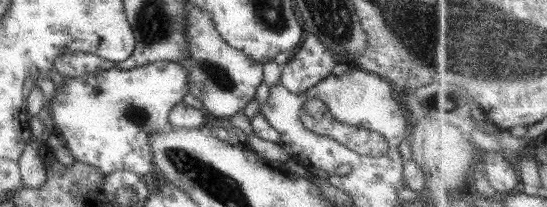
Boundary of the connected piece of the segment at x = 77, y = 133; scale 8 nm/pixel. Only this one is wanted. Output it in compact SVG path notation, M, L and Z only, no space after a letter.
M158 61L132 70L118 69L65 78L66 85L56 91L52 100L46 100L41 111L48 111L54 119L54 133L66 140L74 160L90 164L102 171L104 176L116 171L130 171L144 176L152 172L155 164L150 152L150 132L170 128L168 117L174 106L184 100L189 92L188 69L177 62Z

